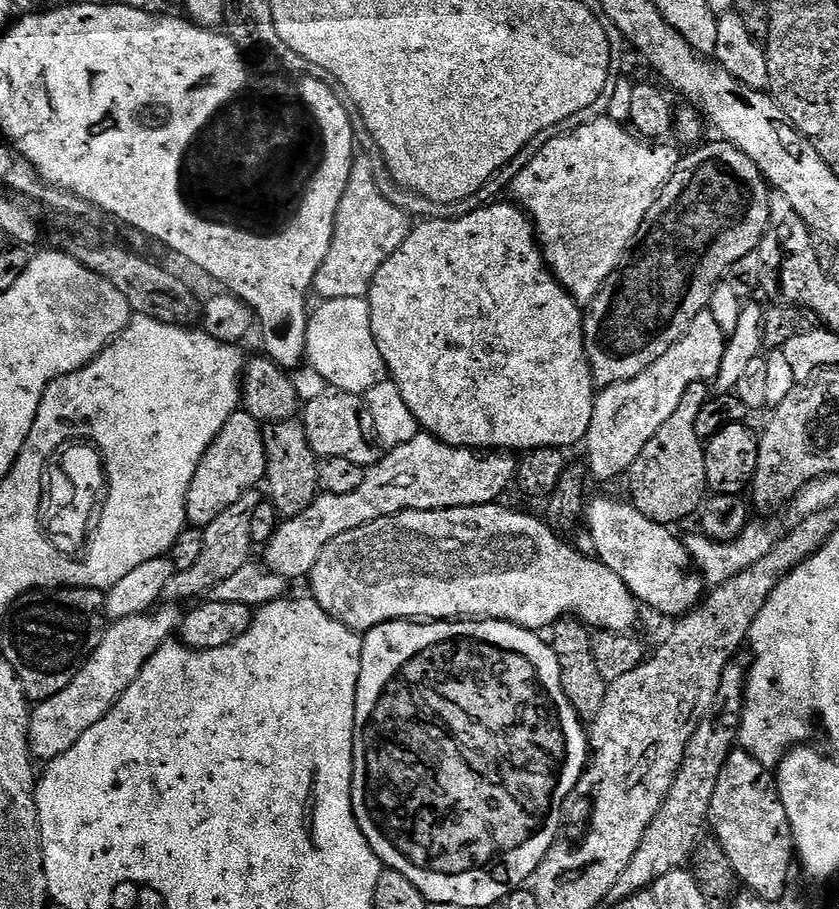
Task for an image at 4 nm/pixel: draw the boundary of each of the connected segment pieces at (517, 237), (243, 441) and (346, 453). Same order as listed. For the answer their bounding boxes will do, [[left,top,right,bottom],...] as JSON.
[[367,202,594,454],[186,410,266,529],[302,390,382,469]]

